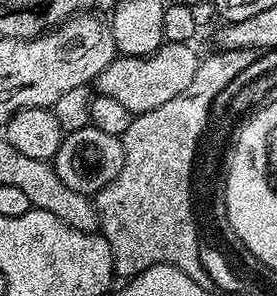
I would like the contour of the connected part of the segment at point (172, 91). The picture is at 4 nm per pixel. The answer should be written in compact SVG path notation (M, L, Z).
M163 43L158 51L150 56L121 56L117 55L115 60L102 70L94 81L94 88L101 96L118 98L126 110L133 114L158 110L158 106L170 102L170 98L186 90L190 82L194 82L194 74L198 74L198 66L201 57L196 56L191 43Z

